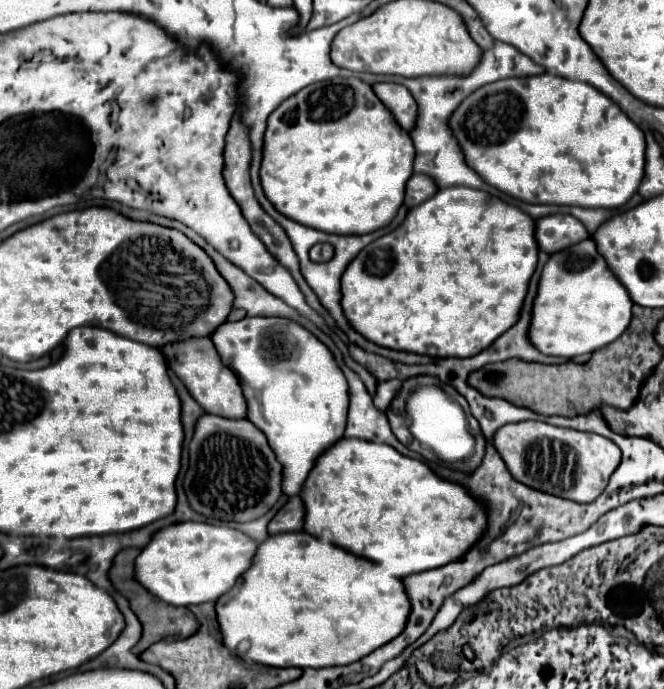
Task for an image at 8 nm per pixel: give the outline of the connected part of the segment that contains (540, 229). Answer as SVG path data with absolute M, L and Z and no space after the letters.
M554 214L536 220L536 240L540 250L554 254L586 240L590 234L580 220L570 214Z

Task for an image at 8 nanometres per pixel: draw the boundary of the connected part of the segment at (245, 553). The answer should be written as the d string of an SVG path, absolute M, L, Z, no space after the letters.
M182 522L162 528L136 558L136 576L148 592L174 606L216 602L252 566L258 542L248 534L206 522Z

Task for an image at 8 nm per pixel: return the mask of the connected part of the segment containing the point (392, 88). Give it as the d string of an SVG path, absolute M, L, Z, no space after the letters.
M380 82L372 86L376 96L390 108L394 118L404 130L414 130L416 126L416 116L418 116L418 104L414 96L402 86L402 84L390 84L390 82Z

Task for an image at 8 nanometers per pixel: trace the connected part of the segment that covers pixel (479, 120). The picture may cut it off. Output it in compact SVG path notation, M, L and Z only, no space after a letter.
M540 74L486 84L468 96L450 122L466 162L484 182L530 204L564 204L580 208L620 208L636 194L646 164L644 132L594 86L578 80Z

